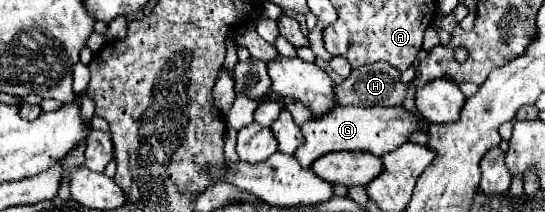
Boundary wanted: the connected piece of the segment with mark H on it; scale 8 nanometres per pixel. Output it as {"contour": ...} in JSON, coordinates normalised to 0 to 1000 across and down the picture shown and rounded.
{"contour":[[[692,288],[648,325],[644,354],[615,410],[615,495],[655,505],[725,505],[743,467],[747,401],[736,382],[732,325]]]}

